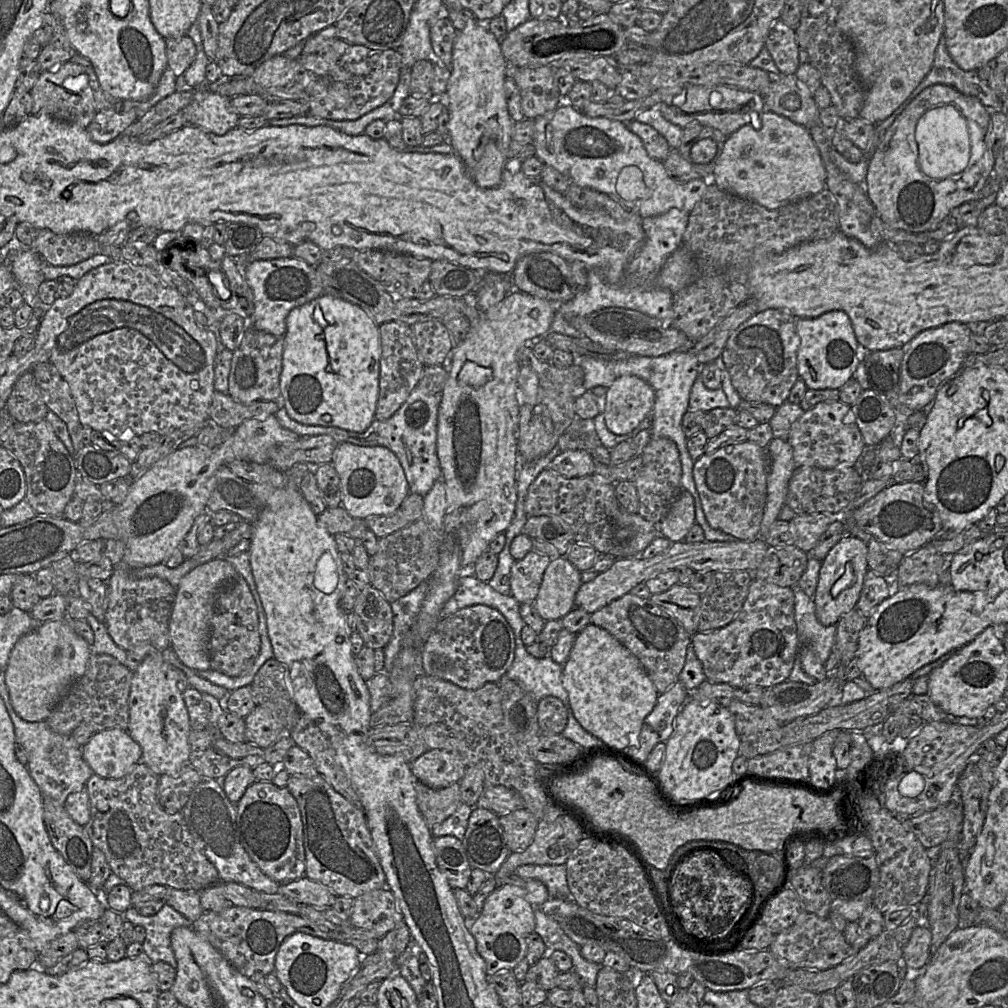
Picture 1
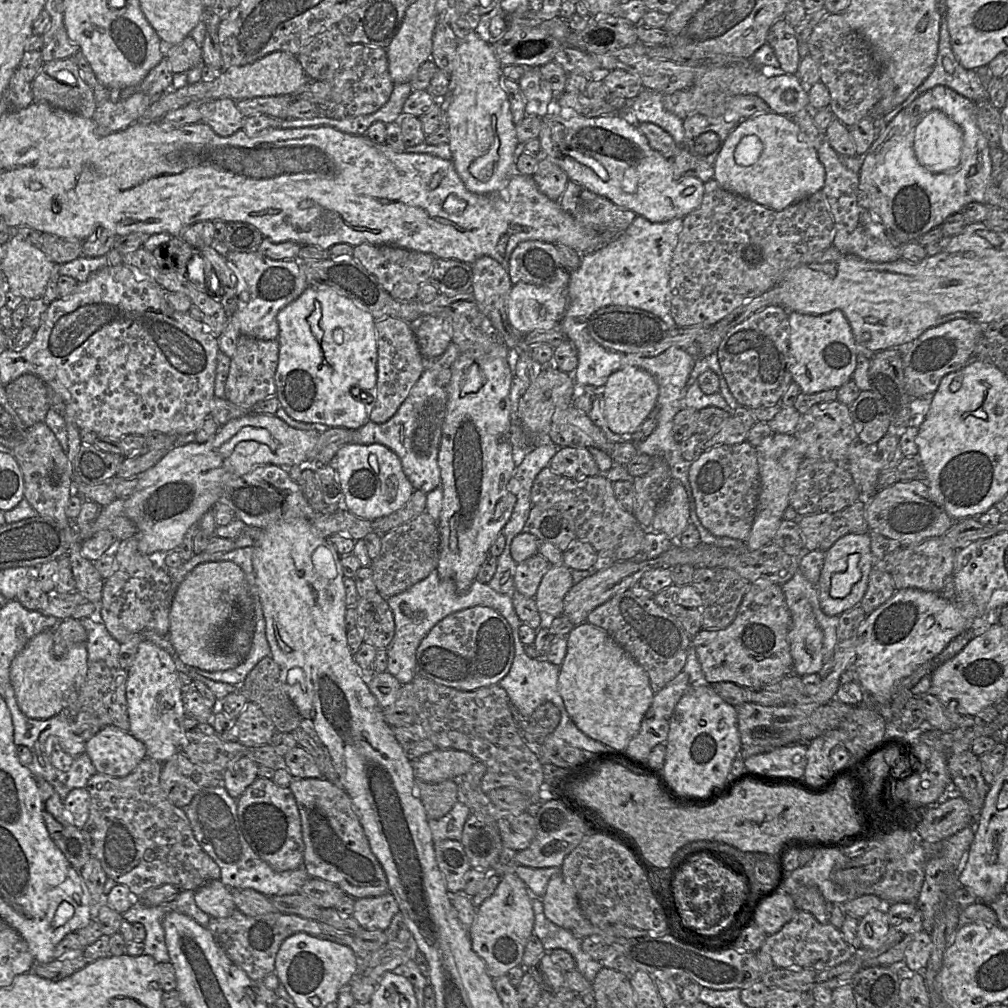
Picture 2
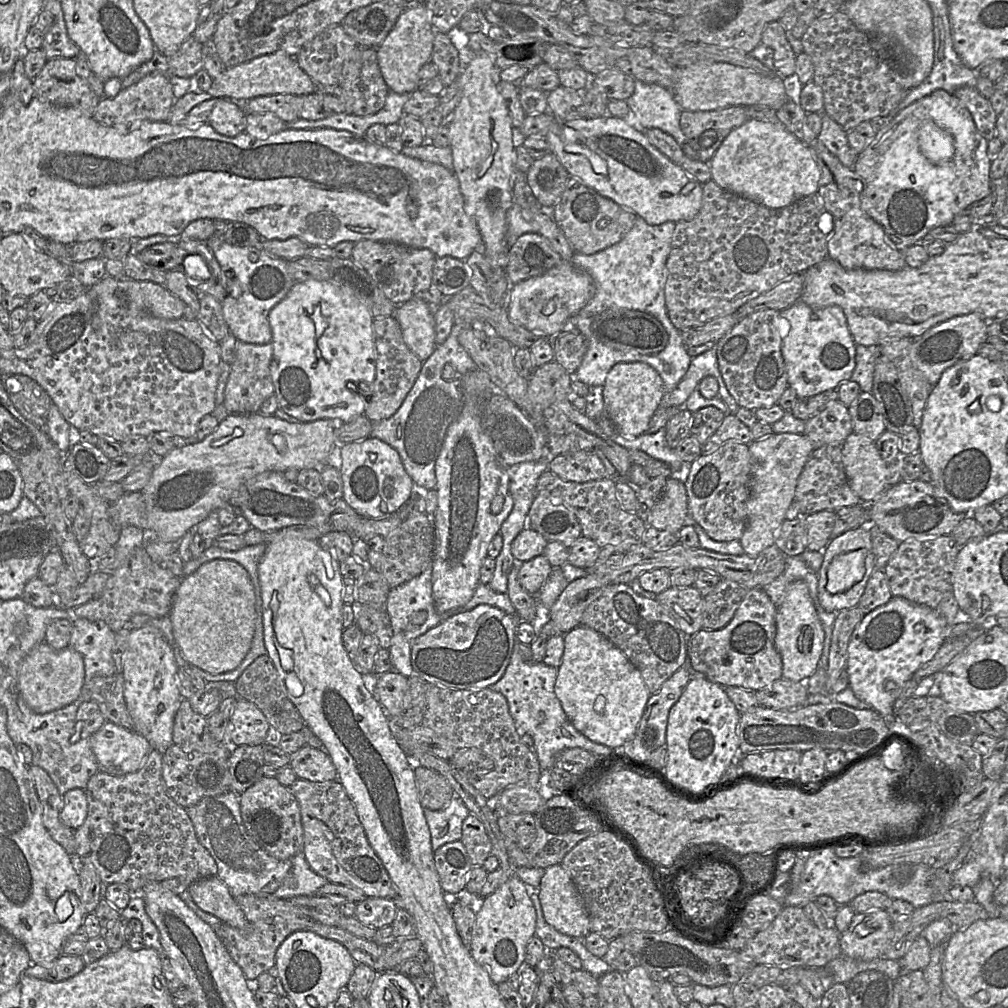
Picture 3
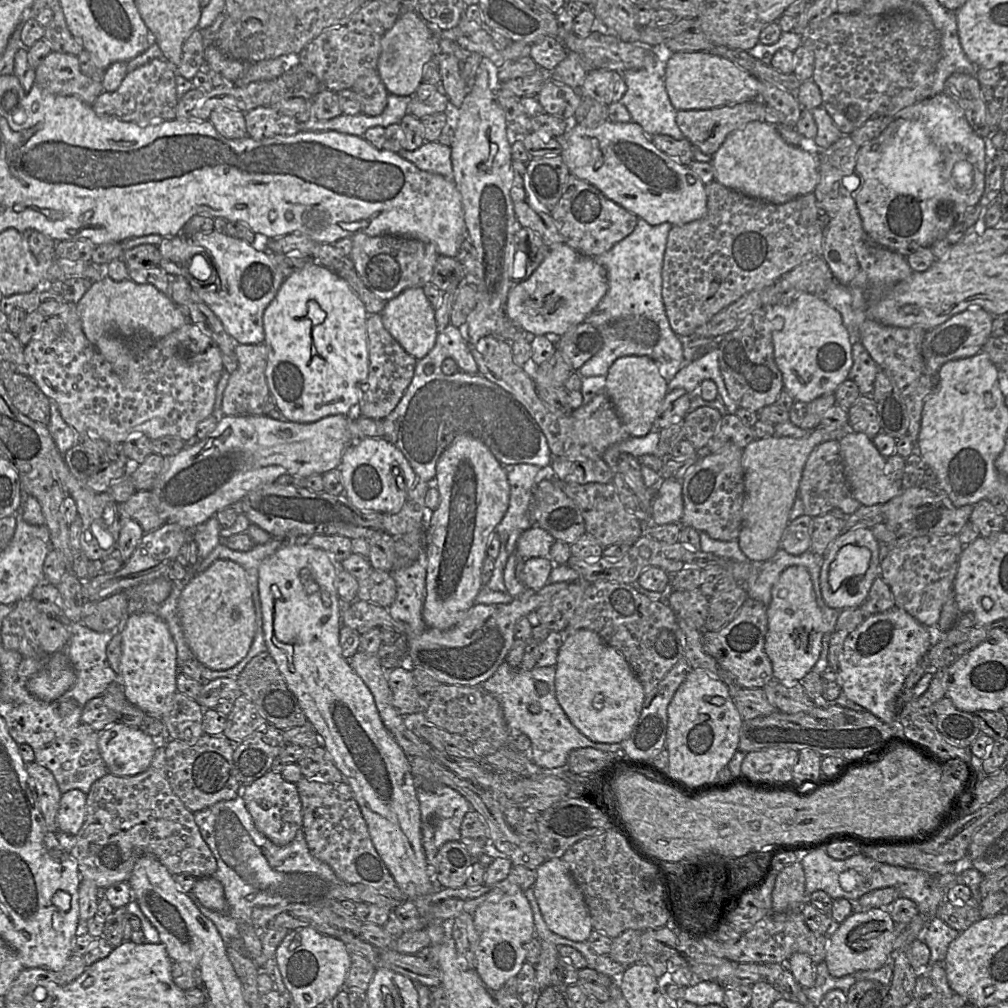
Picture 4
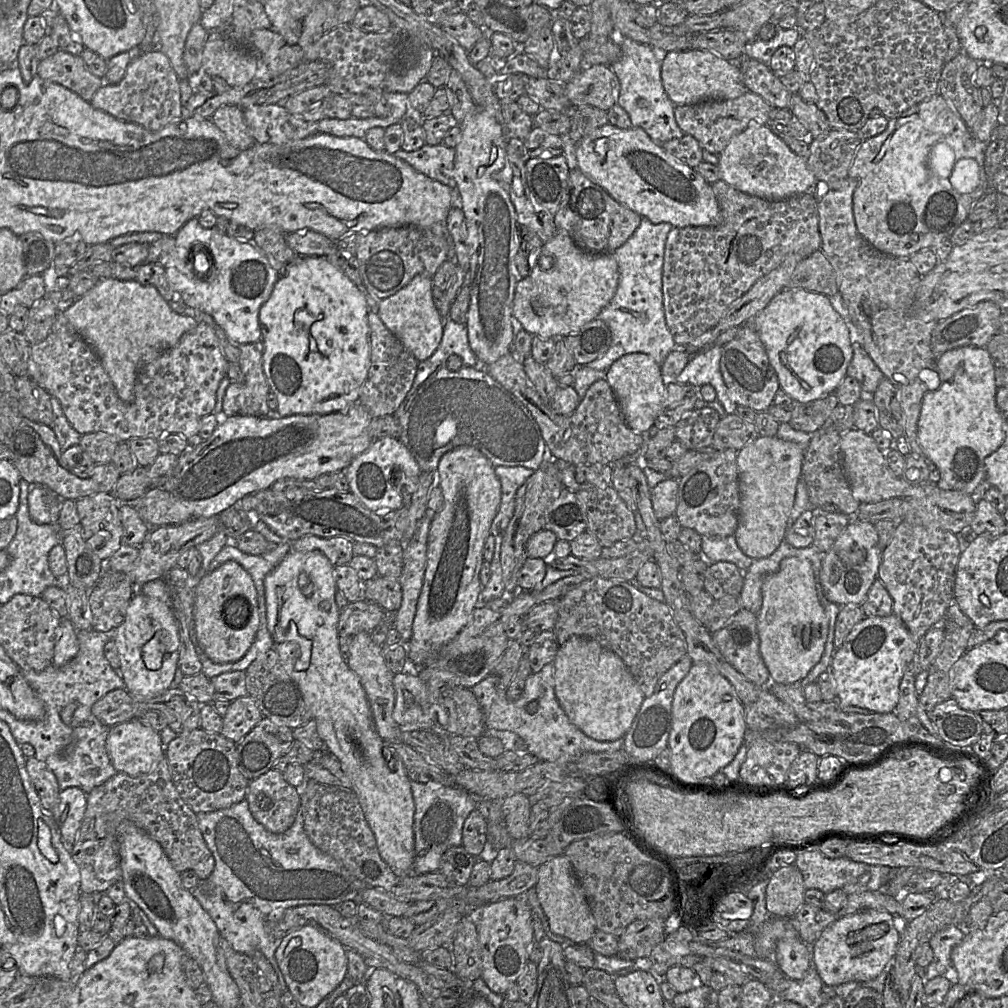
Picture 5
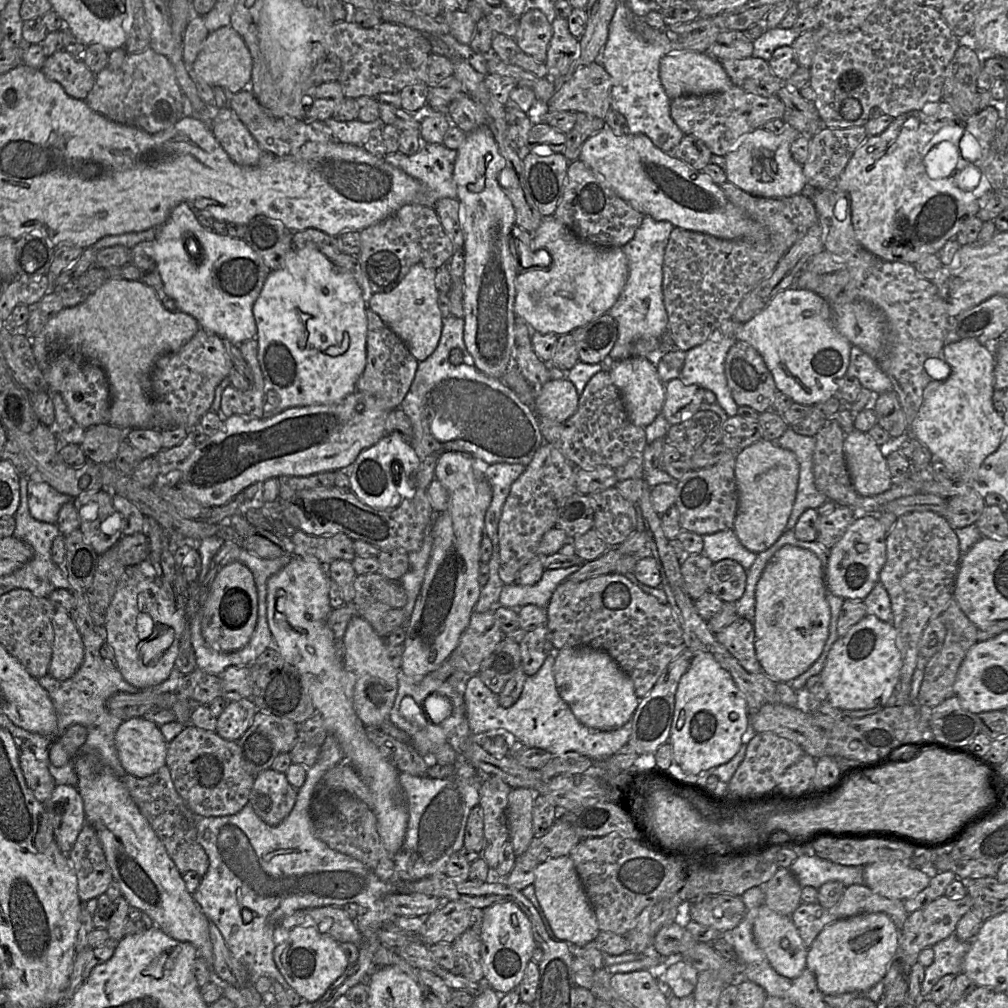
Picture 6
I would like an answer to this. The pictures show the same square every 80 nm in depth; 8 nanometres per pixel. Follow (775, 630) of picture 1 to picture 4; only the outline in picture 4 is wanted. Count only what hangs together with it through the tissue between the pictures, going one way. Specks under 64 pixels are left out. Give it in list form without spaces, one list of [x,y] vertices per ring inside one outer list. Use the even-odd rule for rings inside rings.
[[[748,597],[735,617],[726,626],[718,631],[703,631],[703,647],[709,655],[716,659],[723,669],[735,677],[740,687],[763,688],[773,679],[772,664],[764,649],[767,630],[767,606],[761,601]]]

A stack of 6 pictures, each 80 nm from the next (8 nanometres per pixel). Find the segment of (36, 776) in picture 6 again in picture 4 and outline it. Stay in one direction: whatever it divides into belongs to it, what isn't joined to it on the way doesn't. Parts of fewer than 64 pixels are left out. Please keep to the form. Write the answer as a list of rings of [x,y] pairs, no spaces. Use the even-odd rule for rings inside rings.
[[[35,761],[27,763],[26,770],[34,782],[40,810],[48,829],[58,833],[57,814],[62,793],[53,774]]]

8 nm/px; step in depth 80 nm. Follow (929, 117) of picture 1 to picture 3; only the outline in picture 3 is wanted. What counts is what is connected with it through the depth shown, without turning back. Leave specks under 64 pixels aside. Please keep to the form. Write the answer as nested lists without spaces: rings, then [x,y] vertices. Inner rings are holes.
[[[926,120],[921,125],[918,142],[921,153],[932,163],[945,163],[954,156],[953,137],[932,120]]]

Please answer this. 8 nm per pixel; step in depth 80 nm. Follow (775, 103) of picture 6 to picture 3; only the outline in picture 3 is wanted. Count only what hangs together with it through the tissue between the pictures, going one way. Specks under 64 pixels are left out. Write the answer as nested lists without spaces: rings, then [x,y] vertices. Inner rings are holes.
[[[730,106],[710,111],[682,110],[679,125],[686,137],[686,142],[696,151],[699,161],[710,162],[730,131],[739,127],[748,119],[746,108],[742,106]]]

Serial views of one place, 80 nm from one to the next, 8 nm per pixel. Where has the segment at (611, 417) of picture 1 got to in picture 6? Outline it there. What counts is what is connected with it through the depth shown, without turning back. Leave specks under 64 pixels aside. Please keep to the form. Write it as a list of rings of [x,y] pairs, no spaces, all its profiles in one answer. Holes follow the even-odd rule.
[[[628,357],[614,363],[608,370],[620,392],[624,407],[631,422],[645,428],[662,411],[665,401],[665,384],[658,376],[656,365],[643,357]]]

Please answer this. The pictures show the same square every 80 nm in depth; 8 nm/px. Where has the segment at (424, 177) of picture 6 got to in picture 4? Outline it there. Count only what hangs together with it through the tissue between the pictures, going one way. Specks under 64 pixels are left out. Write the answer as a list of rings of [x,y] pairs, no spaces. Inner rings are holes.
[[[424,142],[414,151],[403,148],[397,152],[402,158],[410,161],[422,171],[439,174],[446,180],[454,182],[451,162],[451,147],[436,142]]]

